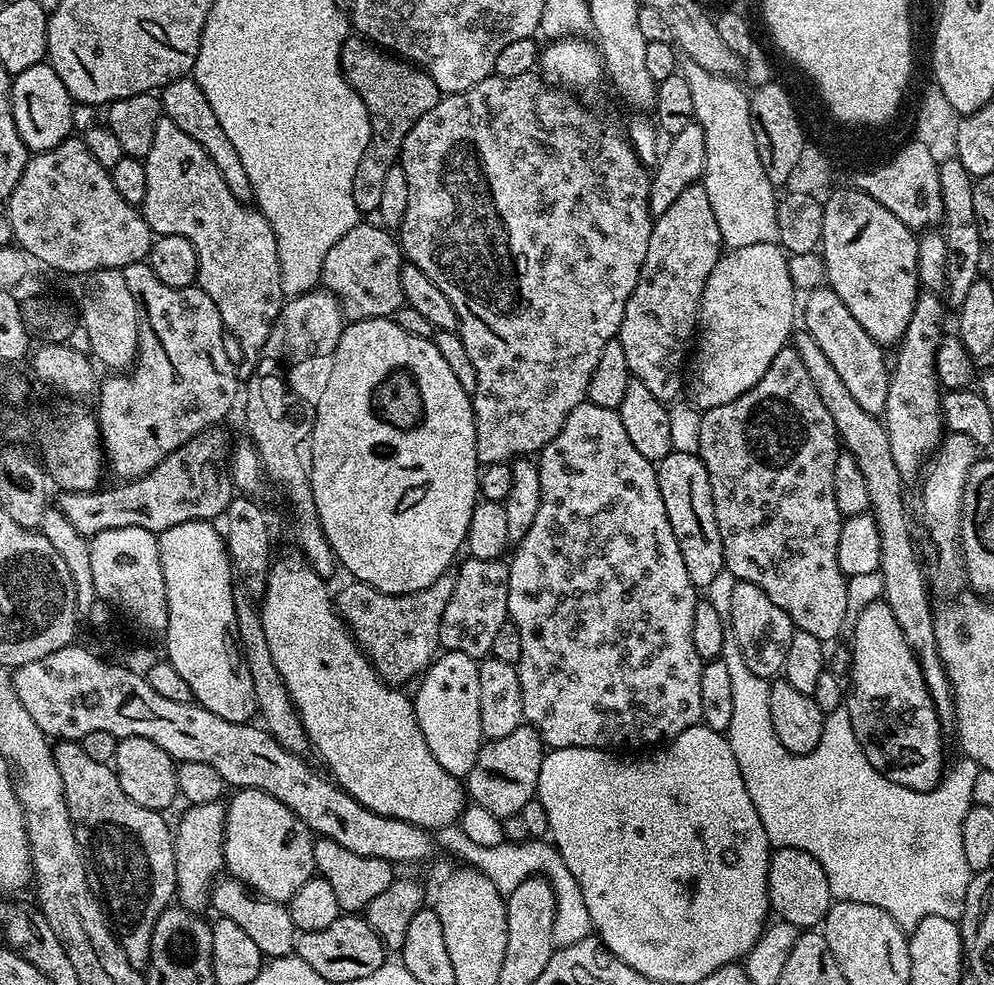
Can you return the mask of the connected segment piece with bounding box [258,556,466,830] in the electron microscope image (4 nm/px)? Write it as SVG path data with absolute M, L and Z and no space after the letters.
M284 556L281 558L279 557L278 562L273 563L272 567L268 570L268 581L266 582L266 590L264 591L262 599L259 601L258 609L260 611L260 617L262 618L262 630L266 630L266 646L270 646L270 658L274 658L274 666L276 667L275 675L279 678L279 680L284 683L286 686L286 690L290 694L290 698L292 699L292 705L296 708L296 713L300 715L300 721L302 722L302 726L304 727L304 731L308 733L308 742L309 745L314 749L316 748L316 752L318 755L324 759L324 764L326 767L332 771L330 774L331 779L335 781L339 787L343 788L348 795L352 796L363 806L363 808L368 808L371 812L377 812L379 816L392 816L395 820L404 820L408 824L417 824L419 828L423 828L425 830L439 830L441 828L446 828L452 825L455 825L457 821L459 821L461 812L464 811L466 807L466 788L463 783L457 777L451 776L450 774L446 774L446 770L442 770L442 766L438 766L438 758L434 758L434 754L430 754L430 750L426 746L426 742L422 738L422 730L418 726L418 722L416 721L416 709L414 707L413 701L411 699L408 700L406 697L403 696L401 689L399 687L393 686L391 684L384 683L384 679L376 673L375 666L369 662L367 656L364 654L363 648L359 648L356 645L356 639L352 636L352 633L348 631L347 628L344 627L344 621L341 620L339 612L336 610L336 606L334 603L334 596L333 593L330 591L328 593L328 588L326 585L325 577L320 576L309 566L303 559L295 558L296 560L291 560L290 557Z

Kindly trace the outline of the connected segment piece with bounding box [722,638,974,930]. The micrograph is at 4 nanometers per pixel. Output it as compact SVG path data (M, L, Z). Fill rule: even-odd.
M728 638L724 641L724 654L722 659L726 662L726 671L730 674L730 682L734 693L734 707L732 717L730 717L730 726L727 730L728 741L734 750L734 758L738 758L738 770L742 770L742 782L746 782L746 790L750 794L750 802L754 802L754 810L758 810L758 818L762 818L762 830L766 830L766 838L773 849L793 848L794 850L806 850L822 866L826 874L826 882L830 882L830 894L833 901L849 900L850 902L866 902L870 906L878 906L878 910L886 910L890 918L898 927L905 930L916 928L924 918L937 916L938 918L950 918L959 921L964 903L966 902L966 890L970 886L973 878L973 872L966 863L966 853L962 847L962 822L966 822L966 810L971 808L972 802L972 777L974 775L974 765L967 758L960 758L956 768L951 768L943 775L940 783L930 792L919 792L910 790L906 786L898 786L890 778L886 778L866 758L858 738L854 734L854 722L850 722L850 714L847 707L841 706L838 710L827 713L824 718L824 729L822 738L813 752L806 753L805 756L795 756L788 752L782 742L774 734L774 726L770 722L770 706L768 705L768 685L769 681L763 676L754 674L750 666L746 666L746 658L740 652L736 641Z

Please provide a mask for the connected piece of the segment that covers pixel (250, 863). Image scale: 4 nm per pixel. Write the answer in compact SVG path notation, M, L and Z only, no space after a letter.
M241 788L232 801L227 801L228 817L224 823L224 862L227 871L237 880L247 884L253 893L265 896L267 900L287 902L306 886L316 872L314 862L314 833L305 826L302 818L294 814L278 798L257 788Z

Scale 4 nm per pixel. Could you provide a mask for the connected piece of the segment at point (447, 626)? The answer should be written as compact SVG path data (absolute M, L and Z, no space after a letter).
M465 559L460 569L455 569L454 594L446 602L440 627L440 647L449 652L461 652L477 658L489 655L494 638L508 618L508 564L503 559Z

